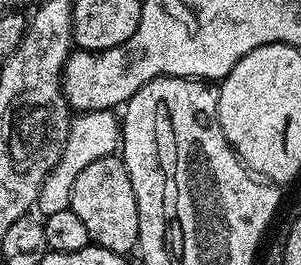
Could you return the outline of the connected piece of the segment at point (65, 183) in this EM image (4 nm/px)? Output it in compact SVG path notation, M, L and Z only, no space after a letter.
M83 111L75 114L70 121L68 141L64 141L64 149L60 153L60 161L44 177L44 185L40 185L40 193L36 204L43 216L70 210L72 201L72 185L76 185L76 177L92 161L100 161L100 157L108 157L119 150L122 141L122 124L114 111Z

